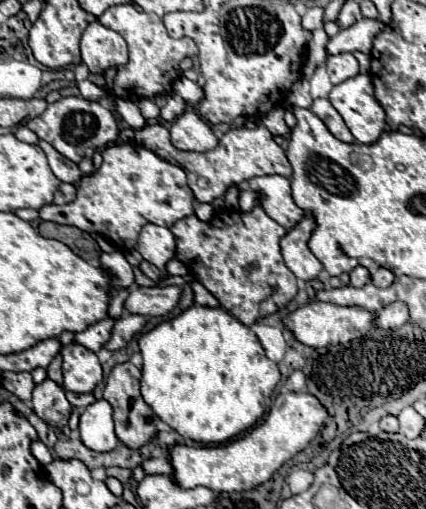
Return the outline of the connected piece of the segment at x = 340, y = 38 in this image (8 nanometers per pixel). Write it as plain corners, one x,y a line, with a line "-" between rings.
363,17
361,21
357,21
355,25
351,25
349,29
341,29
329,43
327,43
327,53
353,53
353,51
361,51
361,53
369,53
375,35
385,29
385,23
379,19
369,19

